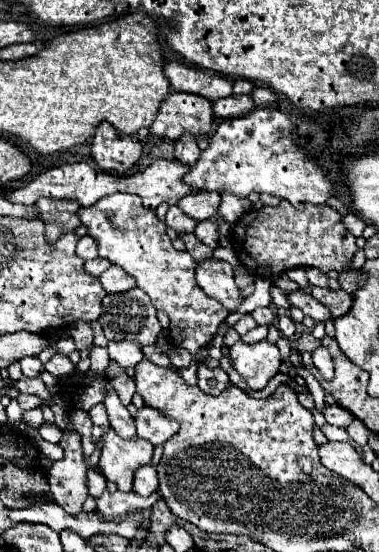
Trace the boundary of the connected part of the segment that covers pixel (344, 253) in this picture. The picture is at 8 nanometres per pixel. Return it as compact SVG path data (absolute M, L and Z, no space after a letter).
M281 200L277 208L263 206L259 210L245 212L231 228L231 244L233 244L233 250L239 258L239 262L245 268L249 268L249 272L253 276L261 274L263 278L277 278L281 272L297 268L297 266L313 266L313 268L319 268L323 272L337 270L341 274L341 290L353 294L355 290L359 290L359 286L355 286L357 284L357 272L351 270L351 260L357 252L357 246L355 246L355 236L343 226L341 218L343 216L337 210L333 210L329 204L305 206L305 210L295 210L287 200Z

